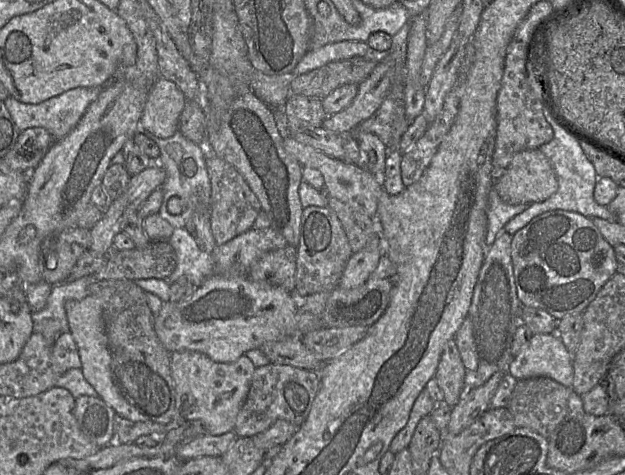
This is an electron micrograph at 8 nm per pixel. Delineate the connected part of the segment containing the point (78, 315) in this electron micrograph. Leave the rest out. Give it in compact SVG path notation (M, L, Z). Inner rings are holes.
M89 295L81 300L68 300L65 302L64 307L68 319L69 331L74 338L80 356L81 370L84 378L92 385L98 396L116 414L133 422L149 421L120 395L113 384L110 371L111 353L105 332L103 310L100 301L96 297Z

